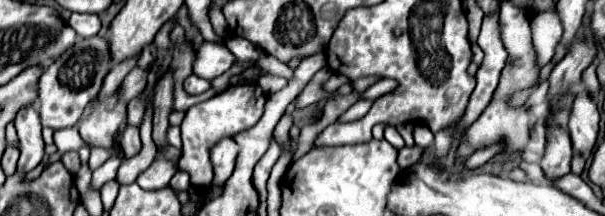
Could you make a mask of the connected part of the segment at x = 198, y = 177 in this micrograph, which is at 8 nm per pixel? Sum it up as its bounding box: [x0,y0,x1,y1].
[178,84,266,188]

